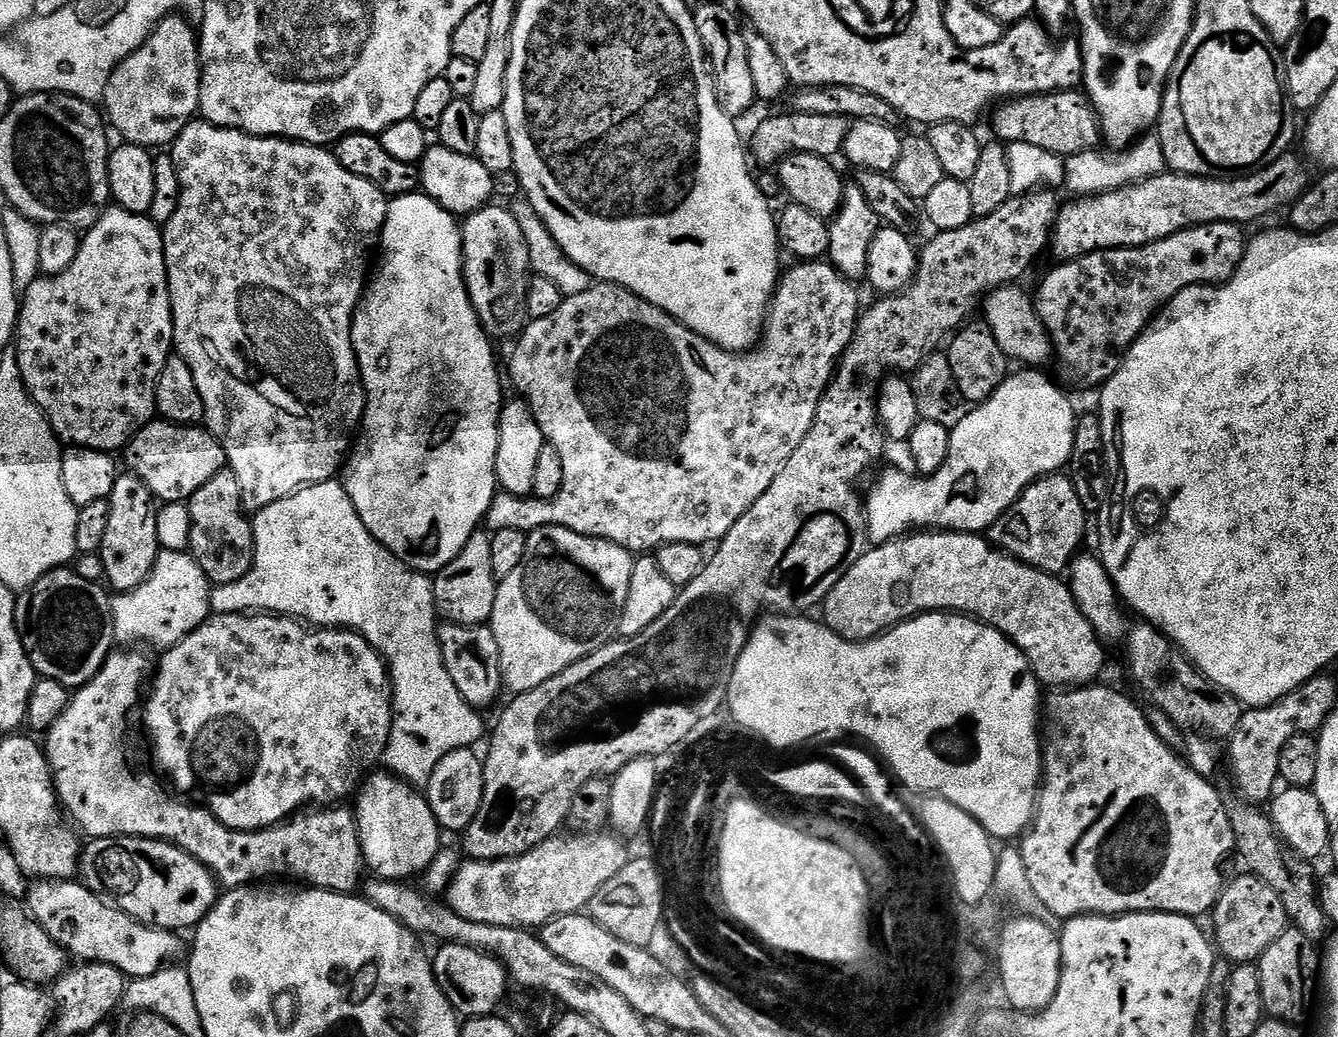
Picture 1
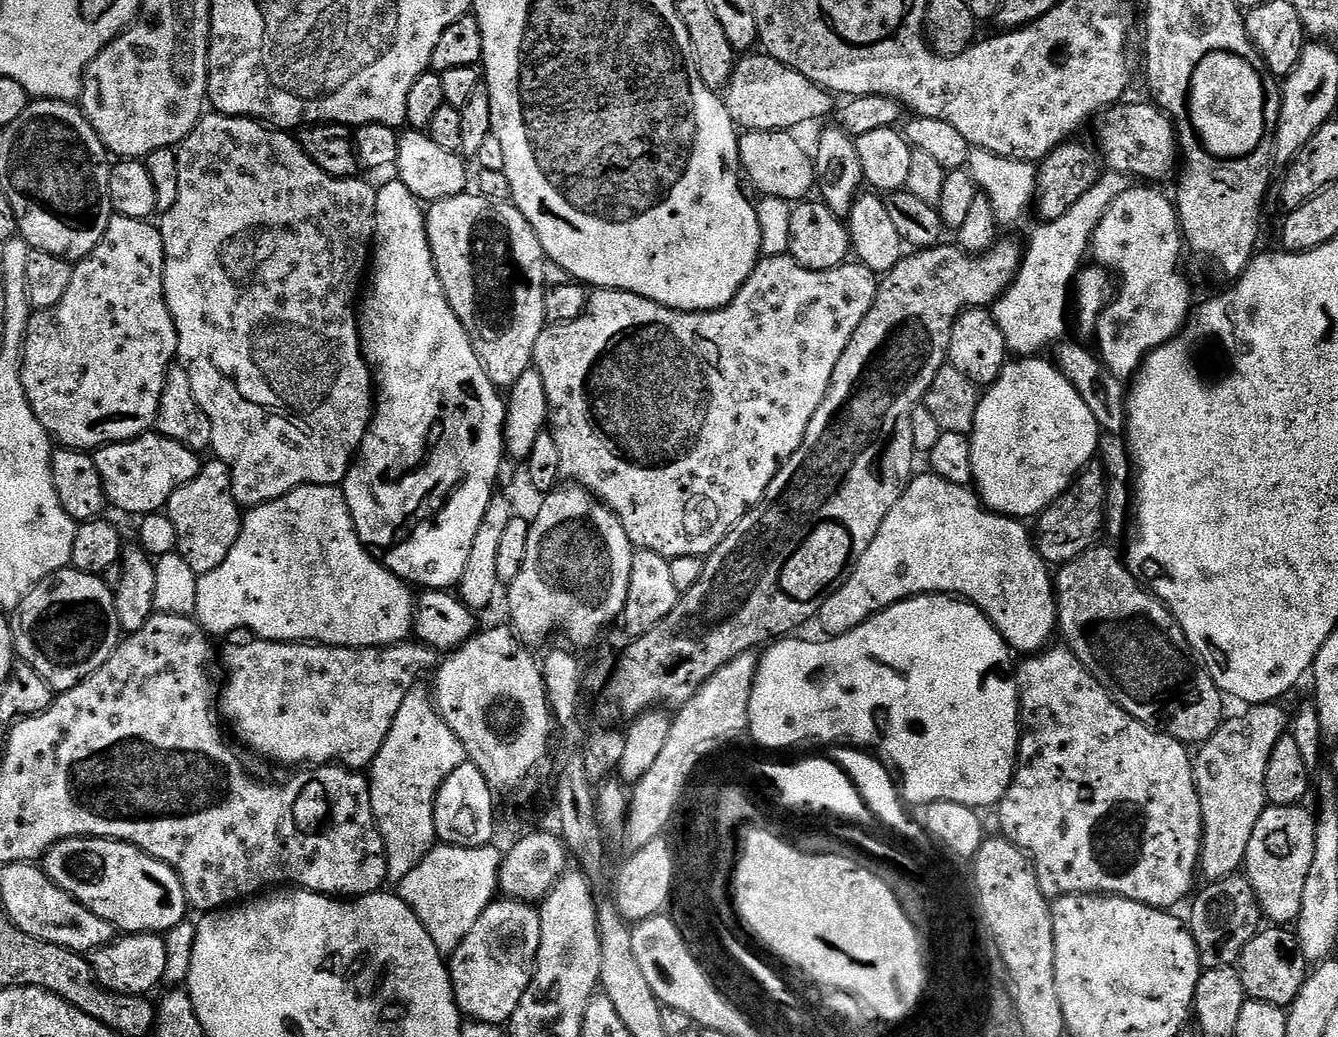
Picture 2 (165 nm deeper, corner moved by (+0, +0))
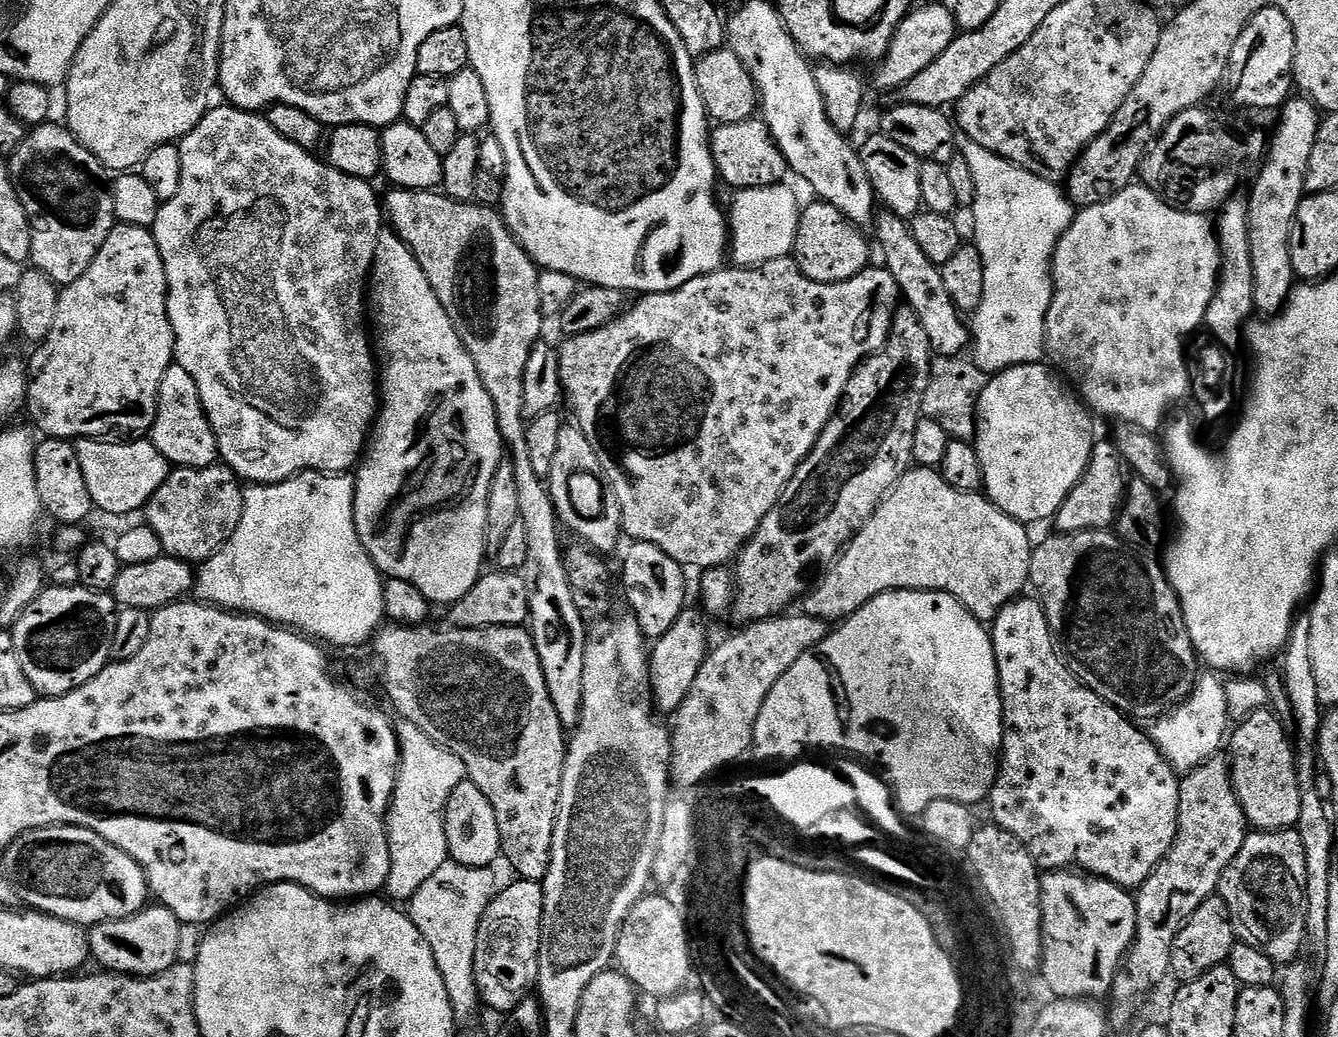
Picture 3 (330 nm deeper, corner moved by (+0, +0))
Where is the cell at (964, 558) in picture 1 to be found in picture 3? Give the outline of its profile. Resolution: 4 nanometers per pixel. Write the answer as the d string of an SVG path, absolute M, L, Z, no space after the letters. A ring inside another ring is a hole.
M913 466L897 484L892 487L892 491L885 496L884 501L880 503L872 511L872 517L860 527L860 531L848 541L846 547L836 557L834 563L823 573L822 579L803 597L802 608L803 615L812 616L814 619L820 619L825 622L843 622L849 616L853 616L855 612L862 606L866 606L866 602L870 602L874 598L878 598L883 592L945 592L954 598L958 598L958 602L962 602L962 606L966 606L966 610L970 610L970 614L974 614L974 618L978 618L982 622L991 622L995 620L997 612L1005 608L1012 600L1017 599L1021 595L1020 592L1030 584L1030 566L1032 565L1032 550L1034 540L1028 537L1029 529L1021 524L1019 520L1010 518L1010 514L992 503L987 495L980 492L959 492L954 490L954 486L950 486L935 468L922 468Z

